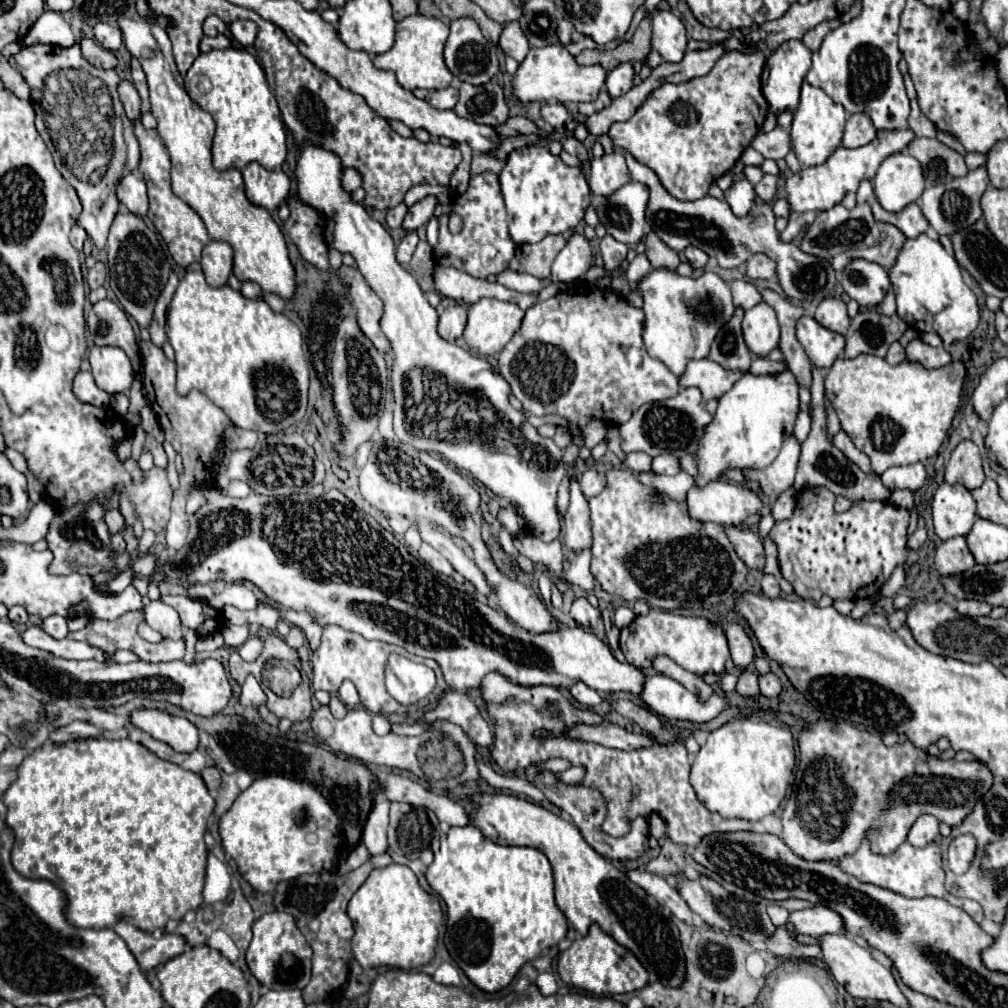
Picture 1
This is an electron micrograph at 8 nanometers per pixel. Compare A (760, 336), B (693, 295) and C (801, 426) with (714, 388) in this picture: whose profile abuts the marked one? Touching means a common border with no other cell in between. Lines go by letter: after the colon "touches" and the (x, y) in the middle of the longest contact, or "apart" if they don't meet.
A: apart
B: touches (687, 363)
C: apart

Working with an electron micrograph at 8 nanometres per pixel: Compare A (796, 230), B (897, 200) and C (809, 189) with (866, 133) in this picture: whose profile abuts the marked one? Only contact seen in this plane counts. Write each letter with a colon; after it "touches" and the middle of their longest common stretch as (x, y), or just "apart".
A: apart
B: apart
C: touches (860, 146)

